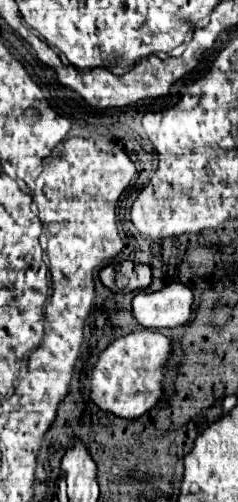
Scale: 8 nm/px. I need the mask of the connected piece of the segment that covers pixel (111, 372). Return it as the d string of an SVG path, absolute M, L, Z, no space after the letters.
M139 330L127 336L115 338L101 354L91 372L91 402L103 412L115 414L119 418L139 418L147 414L161 398L163 366L169 358L171 344L159 332Z

